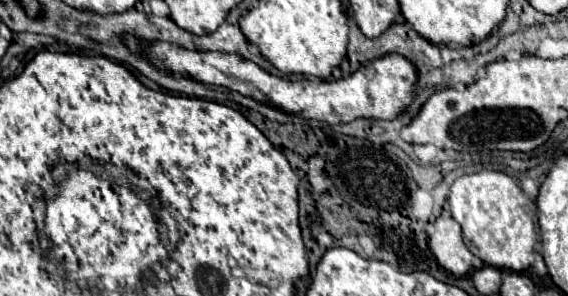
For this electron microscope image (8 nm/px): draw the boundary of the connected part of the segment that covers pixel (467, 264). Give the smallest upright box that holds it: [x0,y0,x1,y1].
[429,211,473,277]

